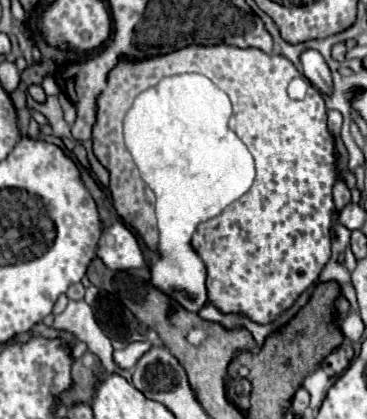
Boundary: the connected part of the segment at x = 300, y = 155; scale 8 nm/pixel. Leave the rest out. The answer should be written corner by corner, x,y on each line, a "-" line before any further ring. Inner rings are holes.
226,44
188,46
172,54
150,58
136,64
128,60
120,60
118,66
108,76
106,90
98,96
98,114
92,132
94,154
110,172
110,196
116,212
124,222
136,228
136,232
142,236
142,240
154,254
158,254
154,192
140,178
140,172
124,144
122,120
130,110
130,104
140,92
158,84
162,76
178,76
186,72
204,74
230,96
234,108
230,118
230,128
246,144
246,148
256,160
256,180
252,188
242,198
232,202
220,216
200,224
196,234
192,236
192,248
202,258
208,272
206,278
208,302
214,304
222,314
240,314
250,318
256,324
276,322
296,302
296,298
318,280
322,268
332,256
332,238
330,238
330,224
332,224
332,210
334,210
332,186
338,180
338,166
336,166
334,136
330,134
326,124
324,98
314,86
308,86
308,94
304,100
288,98
286,88
290,80
300,76
300,72
284,56
268,56
258,48
236,48

